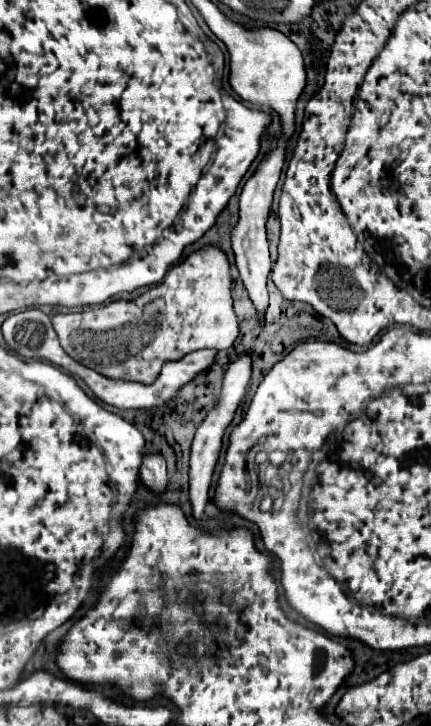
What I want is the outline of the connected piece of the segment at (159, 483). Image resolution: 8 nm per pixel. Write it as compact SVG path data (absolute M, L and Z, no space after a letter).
M145 455L143 465L141 465L141 479L151 491L165 491L167 485L167 475L165 475L165 459L163 455Z

